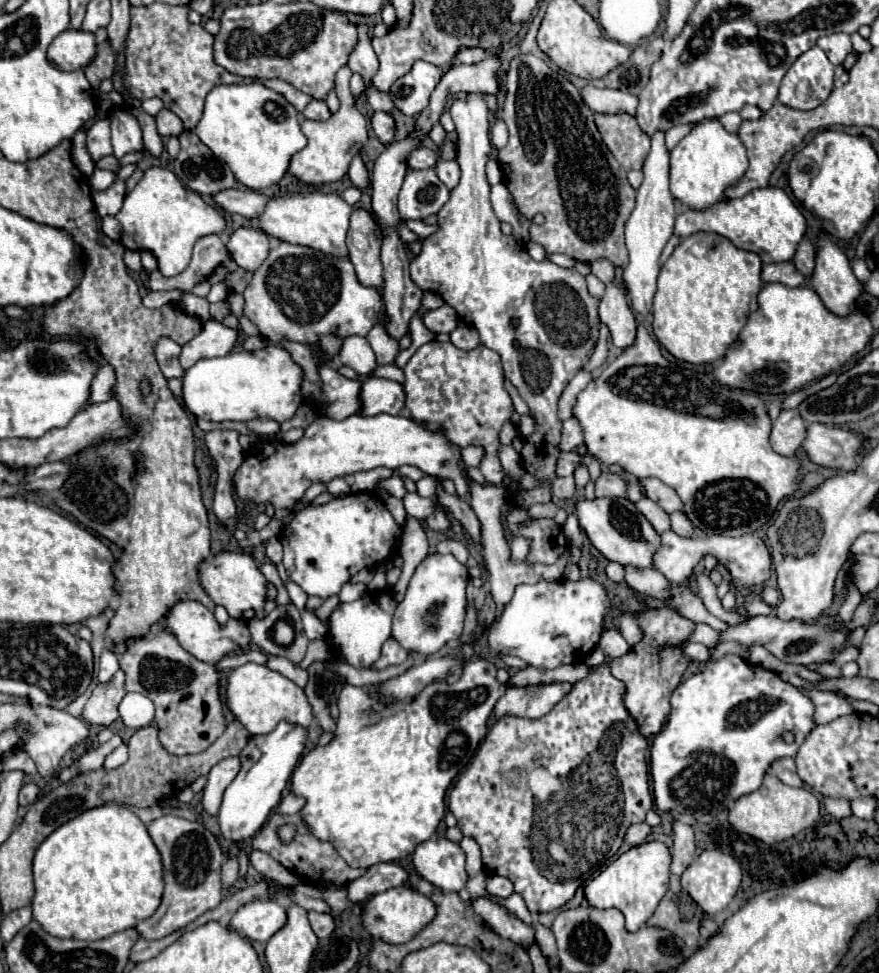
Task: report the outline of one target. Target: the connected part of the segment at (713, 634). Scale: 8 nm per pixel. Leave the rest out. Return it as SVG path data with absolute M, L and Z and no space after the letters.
M698 624L690 640L694 640L694 642L702 642L704 646L714 648L714 646L720 644L720 634L718 634L716 630L712 630L710 626L706 626L706 624Z

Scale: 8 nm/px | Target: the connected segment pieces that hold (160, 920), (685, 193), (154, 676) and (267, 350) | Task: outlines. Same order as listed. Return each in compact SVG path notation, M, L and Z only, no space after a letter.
M162 816L154 820L148 824L148 834L162 856L164 894L158 910L150 918L138 922L136 930L146 940L158 940L170 932L176 932L178 928L184 928L200 914L216 908L222 902L220 864L224 856L218 840L200 822L190 822L180 816Z
M716 118L704 120L670 152L670 192L690 210L706 210L726 198L726 190L742 180L746 168L748 158L740 138L726 132Z
M154 624L146 638L132 642L120 656L120 668L126 674L126 690L140 692L154 702L158 738L170 754L204 752L226 730L216 668L186 652L168 628Z
M266 344L254 352L234 352L222 358L198 360L184 374L184 404L192 414L204 420L248 422L270 418L274 422L290 420L302 404L300 384L304 370L292 360L290 352L280 344Z

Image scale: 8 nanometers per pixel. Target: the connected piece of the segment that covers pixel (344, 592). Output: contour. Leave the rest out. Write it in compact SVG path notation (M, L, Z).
M346 582L346 584L342 586L342 590L338 592L338 596L340 596L340 602L352 602L352 600L358 600L364 592L366 592L366 588L364 588L362 584Z

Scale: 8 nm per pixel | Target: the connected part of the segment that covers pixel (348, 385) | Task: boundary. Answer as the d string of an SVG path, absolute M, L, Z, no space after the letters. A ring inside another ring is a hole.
M322 366L320 368L322 388L324 388L324 412L334 420L346 420L354 414L360 414L362 384L358 380L344 378L336 370Z

